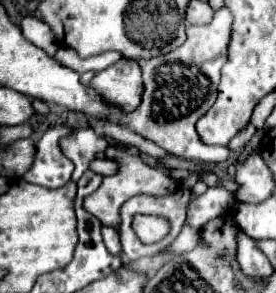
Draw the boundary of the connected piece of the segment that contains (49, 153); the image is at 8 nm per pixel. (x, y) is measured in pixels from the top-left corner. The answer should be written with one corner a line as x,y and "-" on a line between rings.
55,126
55,128
49,128
37,140
35,162
25,172
25,176
23,176
25,182
39,184
45,188
59,188
65,182
69,182
71,172
73,172
73,162
69,158
65,158
59,148
59,140
67,134
71,134
71,128

